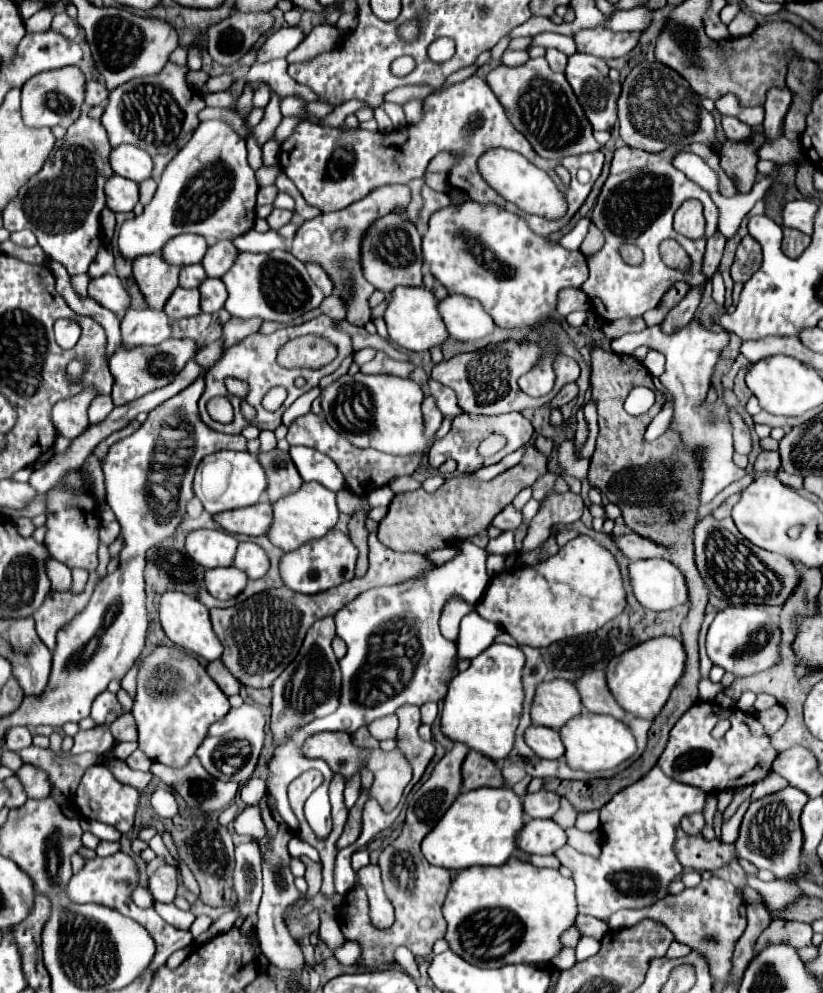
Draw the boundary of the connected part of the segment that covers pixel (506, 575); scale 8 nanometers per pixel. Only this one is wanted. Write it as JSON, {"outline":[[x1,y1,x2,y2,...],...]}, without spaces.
{"outline":[[578,535,554,557,532,567,524,565,494,575,482,601,476,605,486,621,500,625,518,641,518,645,536,649,566,637,594,633,618,617,624,607,626,591,616,559,588,535]]}

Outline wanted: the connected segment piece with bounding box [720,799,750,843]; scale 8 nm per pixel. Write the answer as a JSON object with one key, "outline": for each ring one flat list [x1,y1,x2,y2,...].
{"outline":[[746,799,746,801,740,805,740,809,736,809,736,813,734,813,728,821,722,823,722,837,720,837,720,839,722,839,724,843,734,843,734,841,736,841,736,835,738,835,738,829,740,829,740,821,742,821,748,805,750,805,750,799]]}

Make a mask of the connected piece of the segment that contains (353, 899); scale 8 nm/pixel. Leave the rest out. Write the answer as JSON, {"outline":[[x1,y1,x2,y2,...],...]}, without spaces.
{"outline":[[454,743,452,751,440,759,440,763,434,767,430,779,412,797,412,801,408,805,406,823,404,823,400,835,392,843,388,843,378,855,378,867,382,871,384,891,396,909,394,925,384,931,370,925,367,895,362,887,358,887,358,883,344,895,344,903,342,903,342,909,338,909,336,919,340,923,342,935,360,945,362,955,358,959,358,965,362,965,362,967,374,968,392,965,396,961,394,951,398,947,408,947,416,959,426,959,432,953,434,941,442,939,446,933,442,905,444,905,446,893,450,889,450,873,442,867,428,865,428,861,422,857,420,841,422,841,422,837,426,837,426,833,430,833,430,829,436,825,436,821,442,817,442,813,446,813,446,809,452,805,454,797,458,797,460,785,462,785,460,765,462,765,466,753,468,753,466,745]]}

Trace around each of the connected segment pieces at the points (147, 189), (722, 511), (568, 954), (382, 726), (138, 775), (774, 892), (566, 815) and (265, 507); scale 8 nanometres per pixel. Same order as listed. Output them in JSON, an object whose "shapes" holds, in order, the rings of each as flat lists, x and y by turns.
{"shapes":[[[146,179,146,181,138,183,138,187,140,187,140,203,142,203,142,205,148,205,150,199,154,197,156,181,154,181,154,179]],[[736,493,736,495,728,497,728,499,718,507,718,509,714,509,714,517,718,517,718,519,728,517,728,515,730,515,730,511,732,511,732,507,738,503,738,499,740,499,740,493]],[[562,947,552,959,550,963,558,969,570,969,574,963,576,963,576,957,574,957,574,949,572,947]],[[396,715,380,717,380,719,376,719,376,721,372,721,372,723,368,725,368,731,370,731,378,741,394,739,394,737,396,737,396,729,398,729,398,719,396,719]],[[110,761,106,763,110,765,110,771,114,773,114,777,118,777,118,781,126,783,126,785,132,785,134,789,138,791,144,791,150,781,152,781,152,773,142,773,142,771,134,771,130,767,126,767,126,763,116,763,116,761]],[[746,875,746,883,760,891,766,899,766,903,772,907,772,909,784,909,786,905,794,903,796,897,802,895,802,891,792,883,792,881,786,881,786,879,778,879,778,881,772,881,772,883,764,883,752,875]],[[562,799,558,813,552,815,552,821,558,823,562,829,568,829,568,827,574,825,574,821,576,821,576,813,574,813,574,809,570,807,570,803,568,803,566,799]],[[264,501,252,507,218,513,212,519,228,533,242,533,248,537,256,537,268,533,268,527,272,523,272,507,268,501]]]}

